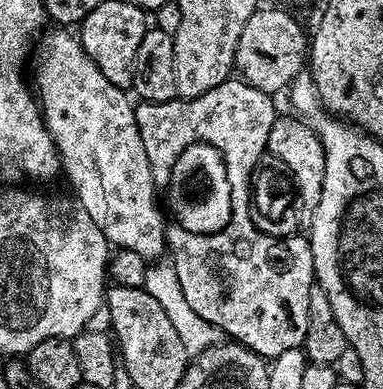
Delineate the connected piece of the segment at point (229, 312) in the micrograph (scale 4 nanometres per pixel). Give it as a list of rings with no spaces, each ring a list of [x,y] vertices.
[[[230,77],[215,89],[211,89],[194,99],[178,97],[171,100],[170,103],[141,101],[135,107],[139,133],[143,137],[143,149],[147,149],[147,151],[161,151],[161,149],[165,151],[167,149],[167,129],[175,121],[191,121],[189,127],[185,127],[185,129],[189,129],[185,139],[193,142],[193,133],[203,133],[203,135],[195,135],[195,137],[197,137],[197,143],[205,143],[207,146],[211,146],[211,141],[215,141],[215,144],[217,141],[225,143],[225,139],[229,139],[229,133],[225,137],[225,131],[217,129],[217,125],[233,123],[231,139],[235,145],[231,145],[231,147],[225,145],[227,149],[222,154],[230,181],[229,198],[232,209],[230,221],[221,231],[203,235],[203,253],[201,255],[191,255],[191,253],[197,253],[199,249],[187,249],[185,245],[181,245],[183,257],[193,259],[193,261],[171,262],[173,271],[177,274],[179,289],[183,289],[183,297],[187,301],[187,305],[191,305],[191,309],[195,309],[195,313],[199,313],[199,317],[203,317],[203,321],[216,327],[218,332],[225,334],[226,331],[229,334],[226,336],[230,340],[245,344],[266,361],[279,357],[279,353],[287,353],[287,349],[295,349],[304,344],[309,324],[307,321],[309,294],[315,285],[313,258],[308,238],[301,233],[282,236],[268,235],[253,223],[251,176],[258,161],[261,160],[261,156],[266,154],[271,125],[279,118],[279,111],[273,108],[273,102],[271,96],[255,89],[250,83],[237,77]]]

